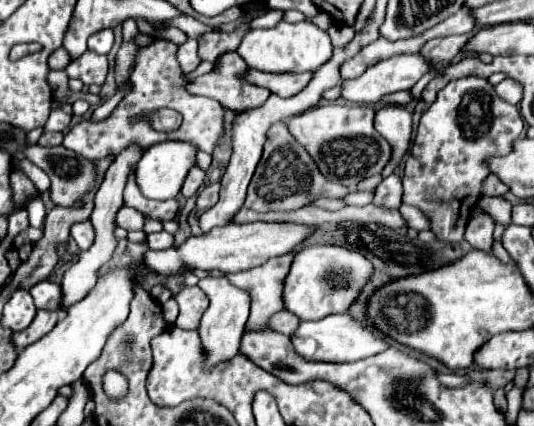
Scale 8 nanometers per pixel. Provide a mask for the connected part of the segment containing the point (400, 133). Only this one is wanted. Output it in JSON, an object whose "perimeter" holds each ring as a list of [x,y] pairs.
{"perimeter":[[[382,106],[376,112],[376,130],[390,142],[392,158],[382,170],[382,178],[390,176],[410,148],[412,140],[412,114],[402,106]]]}

